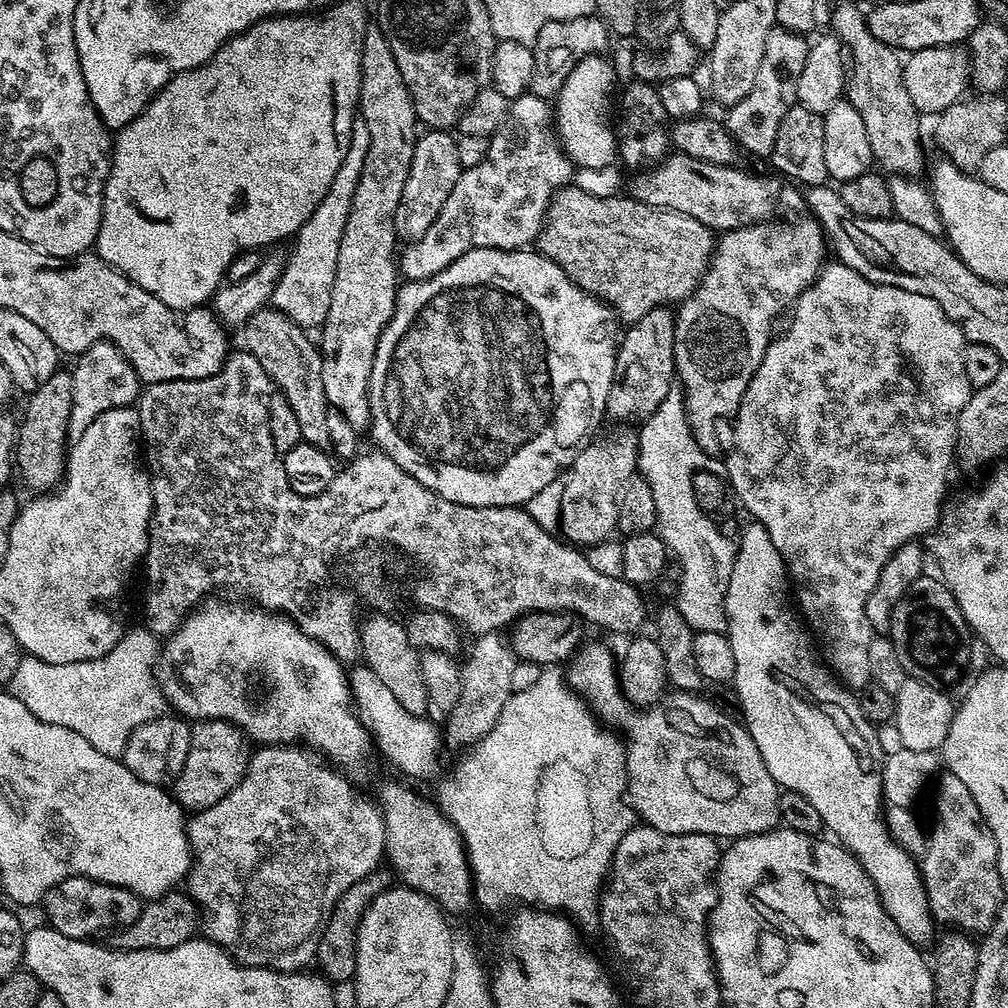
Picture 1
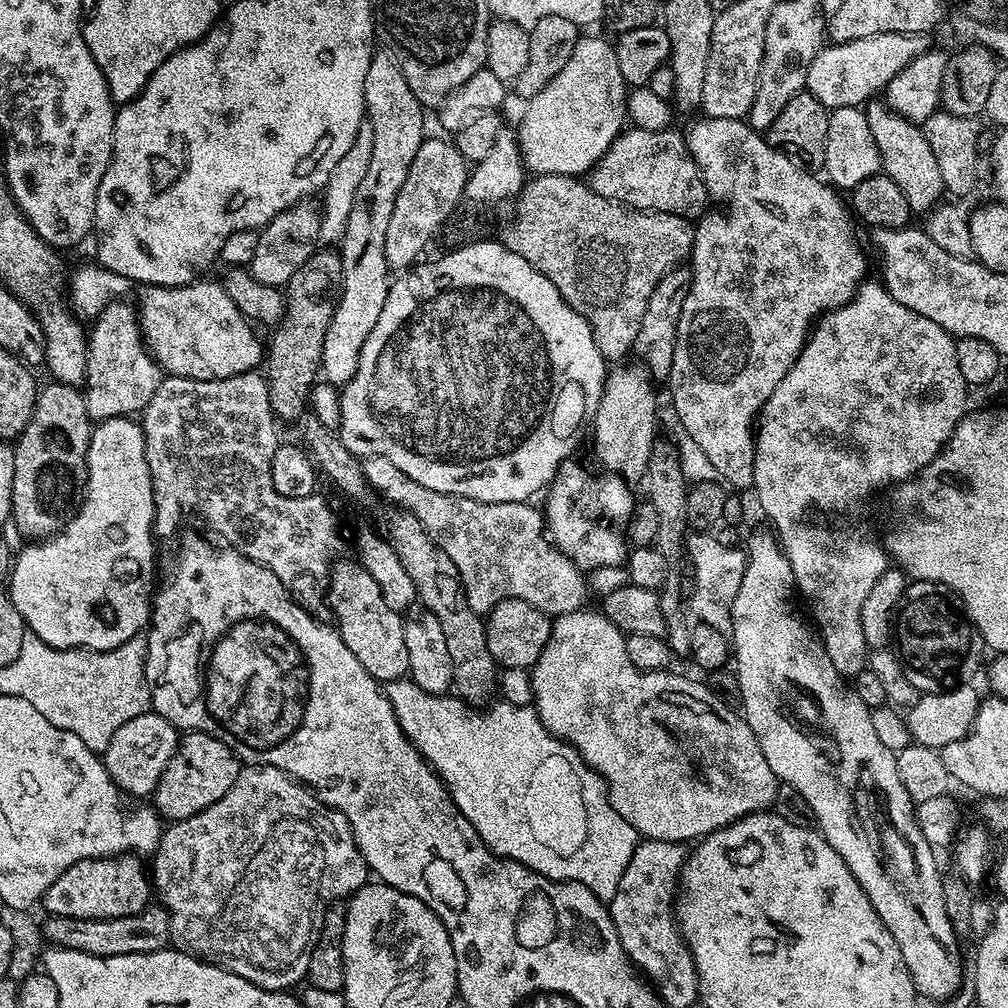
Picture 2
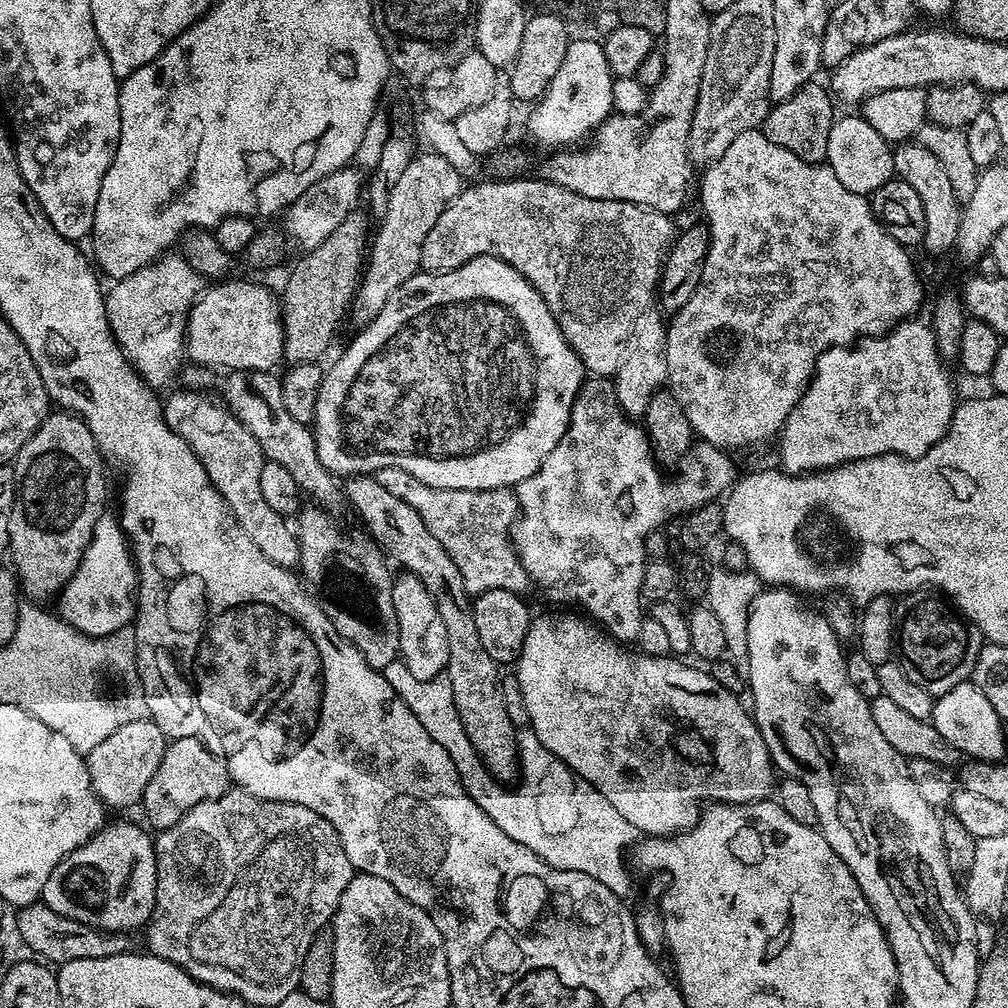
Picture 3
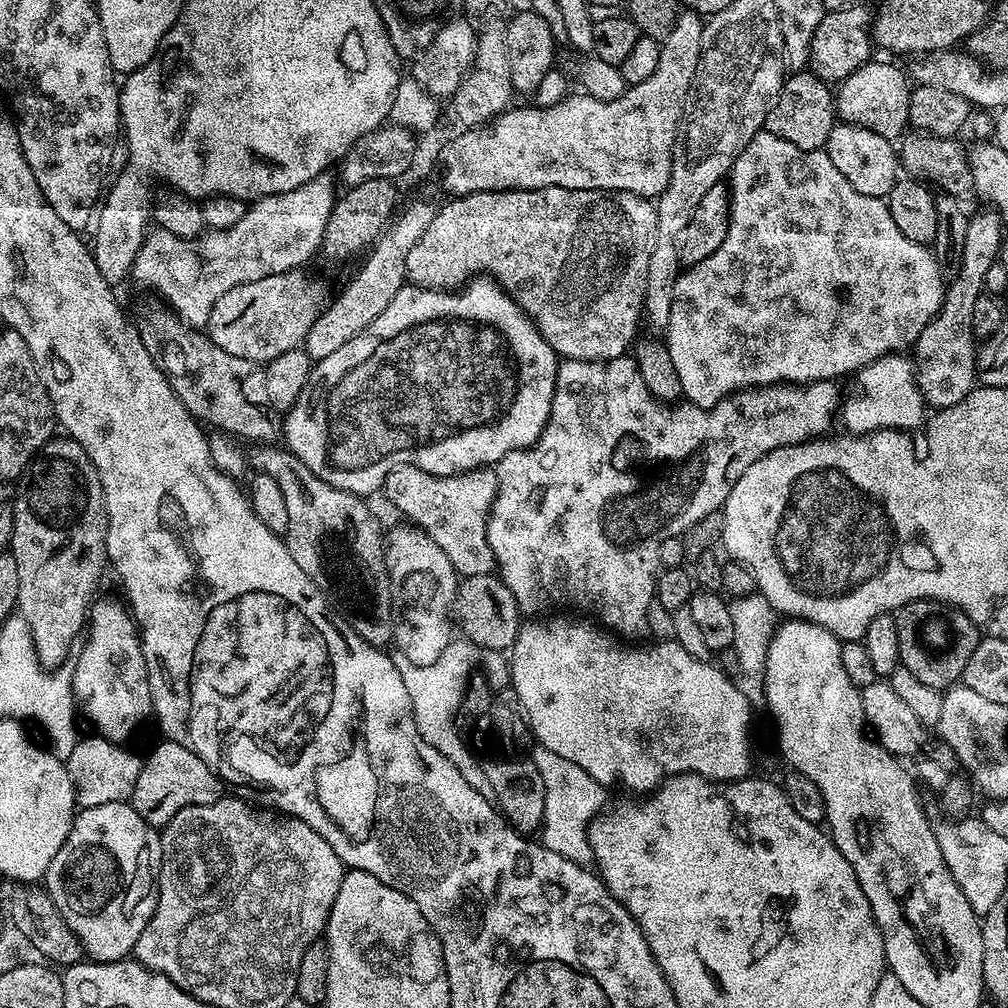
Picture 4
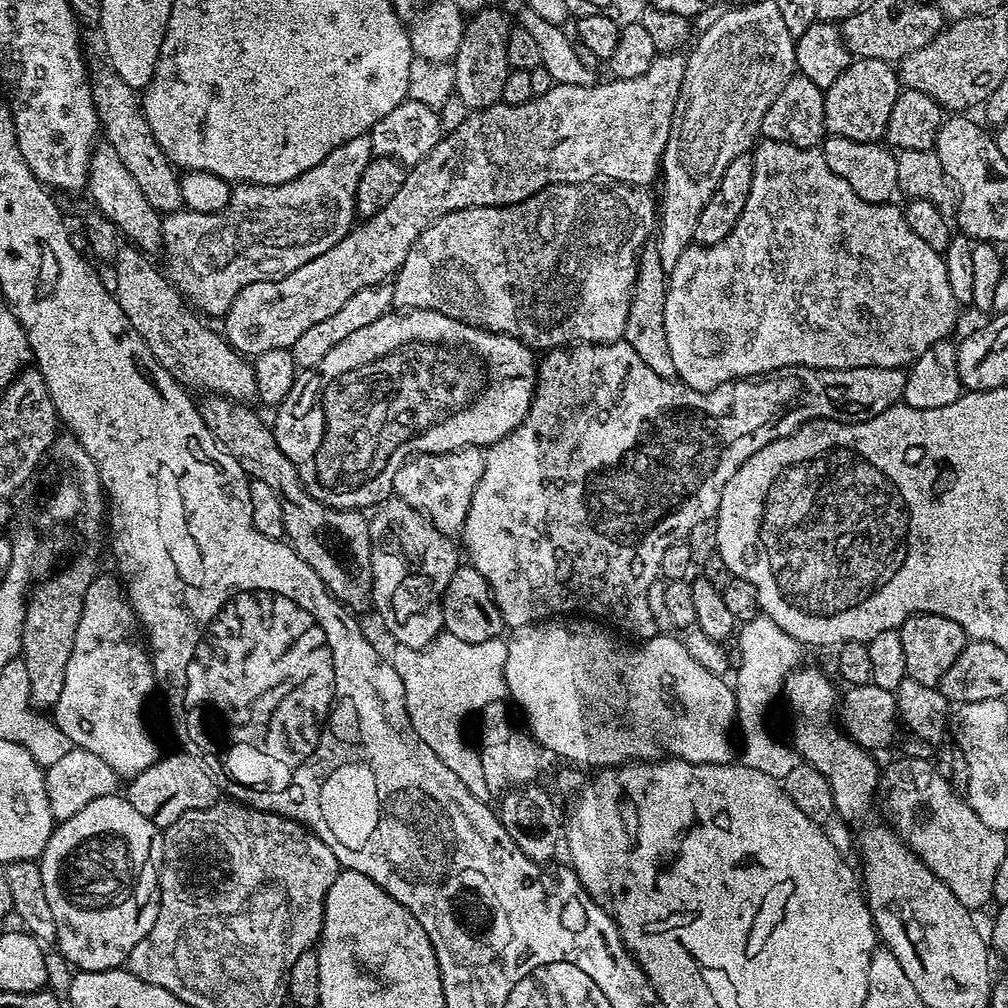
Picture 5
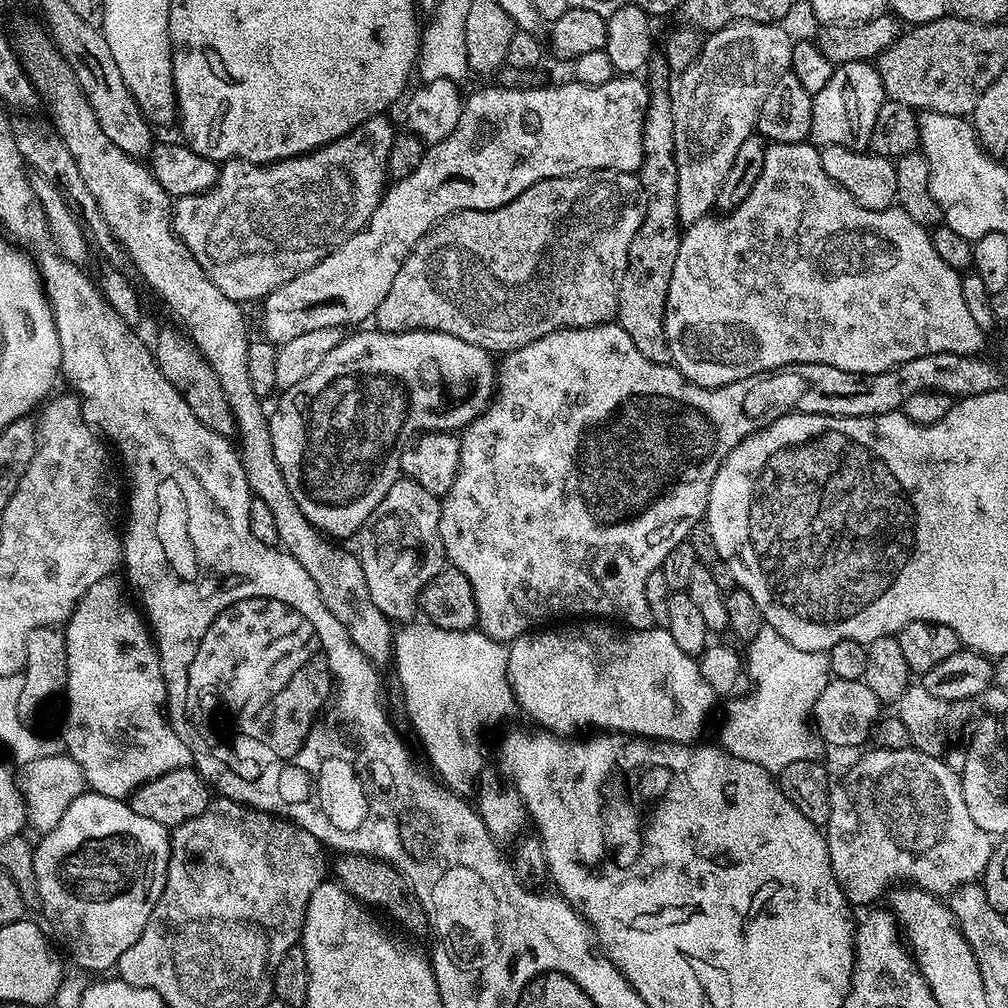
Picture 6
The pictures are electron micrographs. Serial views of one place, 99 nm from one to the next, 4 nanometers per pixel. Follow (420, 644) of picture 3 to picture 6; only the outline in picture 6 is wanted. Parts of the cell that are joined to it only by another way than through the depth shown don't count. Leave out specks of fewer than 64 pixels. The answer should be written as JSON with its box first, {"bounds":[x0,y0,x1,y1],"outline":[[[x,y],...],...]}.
{"bounds":[354,478,446,622],"outline":[[[399,478],[394,482],[394,486],[390,486],[390,490],[386,494],[386,498],[382,498],[382,502],[378,502],[378,506],[375,508],[375,510],[372,511],[370,518],[365,522],[363,526],[361,526],[358,535],[355,537],[354,543],[357,544],[357,548],[354,548],[354,554],[356,557],[358,557],[358,559],[360,559],[360,565],[366,574],[366,586],[370,586],[370,598],[374,598],[374,606],[378,606],[378,610],[382,610],[382,614],[386,614],[386,618],[388,620],[391,620],[393,622],[399,622],[399,620],[402,620],[400,622],[411,621],[413,617],[415,617],[412,615],[415,613],[417,614],[418,612],[418,601],[420,595],[422,595],[424,592],[424,588],[428,583],[430,583],[431,580],[435,580],[437,574],[439,574],[439,572],[441,572],[441,570],[446,567],[446,557],[444,555],[444,547],[442,546],[442,538],[440,537],[440,505],[441,501],[438,499],[438,497],[436,497],[434,494],[430,494],[430,490],[422,490],[422,486],[418,486],[418,482],[414,482],[413,480],[409,480],[407,478]]]}

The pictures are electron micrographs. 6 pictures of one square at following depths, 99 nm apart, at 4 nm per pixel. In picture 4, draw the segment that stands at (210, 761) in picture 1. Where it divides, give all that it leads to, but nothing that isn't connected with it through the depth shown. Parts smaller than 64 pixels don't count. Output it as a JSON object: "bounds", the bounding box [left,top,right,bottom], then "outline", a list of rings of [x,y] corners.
{"bounds":[130,739,222,830],"outline":[[[179,739],[164,740],[141,763],[138,782],[134,782],[134,790],[130,803],[134,811],[153,828],[160,830],[178,814],[178,810],[186,810],[190,806],[206,806],[221,799],[222,781],[216,775],[213,765],[202,762],[198,754],[194,754],[181,744]]]}

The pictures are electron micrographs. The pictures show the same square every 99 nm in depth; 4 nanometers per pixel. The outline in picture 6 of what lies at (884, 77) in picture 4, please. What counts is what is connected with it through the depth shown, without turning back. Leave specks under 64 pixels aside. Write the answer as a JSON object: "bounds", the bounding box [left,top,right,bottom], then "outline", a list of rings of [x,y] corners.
{"bounds":[811,60,885,150],"outline":[[[863,60],[833,67],[830,82],[826,82],[823,90],[818,90],[818,94],[812,97],[811,143],[820,148],[846,146],[857,150],[867,149],[870,134],[874,134],[874,121],[885,99],[882,78],[875,63]]]}

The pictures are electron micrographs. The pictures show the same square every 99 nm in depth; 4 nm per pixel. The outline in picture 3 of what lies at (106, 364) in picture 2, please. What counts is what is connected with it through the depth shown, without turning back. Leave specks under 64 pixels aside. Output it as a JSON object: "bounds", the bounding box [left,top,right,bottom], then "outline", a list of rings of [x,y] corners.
{"bounds":[104,254,206,390],"outline":[[[165,254],[154,263],[142,266],[142,270],[119,277],[104,297],[112,336],[136,373],[153,390],[160,390],[175,376],[177,379],[182,368],[181,352],[186,344],[188,310],[206,287],[205,277],[190,267],[183,255],[172,255]]]}

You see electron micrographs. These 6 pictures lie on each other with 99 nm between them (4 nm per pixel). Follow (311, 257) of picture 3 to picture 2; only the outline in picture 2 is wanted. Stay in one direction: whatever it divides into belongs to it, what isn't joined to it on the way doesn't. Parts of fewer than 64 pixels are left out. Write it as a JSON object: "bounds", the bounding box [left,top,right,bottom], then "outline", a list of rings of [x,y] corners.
{"bounds":[266,250,342,421],"outline":[[[317,250],[310,259],[298,269],[286,285],[286,303],[284,318],[275,329],[272,341],[266,344],[266,379],[268,382],[268,397],[272,407],[272,415],[277,421],[299,421],[306,412],[306,401],[309,399],[312,385],[317,383],[320,372],[320,359],[326,338],[326,330],[330,326],[330,318],[336,309],[336,301],[340,298],[340,283],[342,282],[342,258],[336,250]]]}

